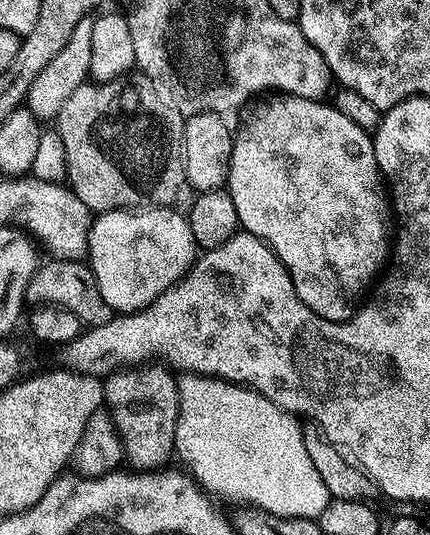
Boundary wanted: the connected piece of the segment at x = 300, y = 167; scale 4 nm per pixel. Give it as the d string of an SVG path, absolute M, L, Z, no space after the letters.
M291 96L277 97L277 102L264 106L244 126L244 131L235 135L232 144L232 159L230 160L230 172L226 189L234 200L234 208L238 212L238 220L241 227L247 233L260 238L267 246L282 260L286 272L294 280L294 288L306 304L318 316L322 316L331 322L346 322L356 315L356 311L362 305L362 299L373 289L374 283L381 277L386 263L390 258L390 251L393 249L394 234L394 211L390 201L389 191L383 174L380 173L380 165L374 152L372 143L373 135L354 124L349 117L342 115L324 100L313 100L311 97L293 98Z

